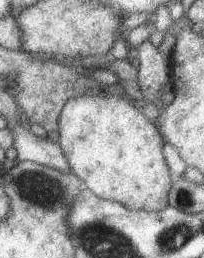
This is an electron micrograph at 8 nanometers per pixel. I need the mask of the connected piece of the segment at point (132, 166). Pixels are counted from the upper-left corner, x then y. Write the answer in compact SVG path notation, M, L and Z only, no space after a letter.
M94 93L68 99L59 118L57 133L57 143L64 151L72 172L76 173L83 180L86 189L98 198L119 202L130 210L158 212L169 205L175 175L162 153L166 140L157 124L136 108L128 95L108 93L102 96Z

